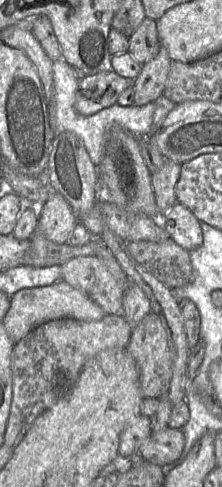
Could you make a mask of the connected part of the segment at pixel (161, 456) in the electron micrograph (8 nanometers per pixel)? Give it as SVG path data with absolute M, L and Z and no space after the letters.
M165 427L152 432L147 441L141 446L141 458L158 466L172 464L181 456L185 445L182 429Z

